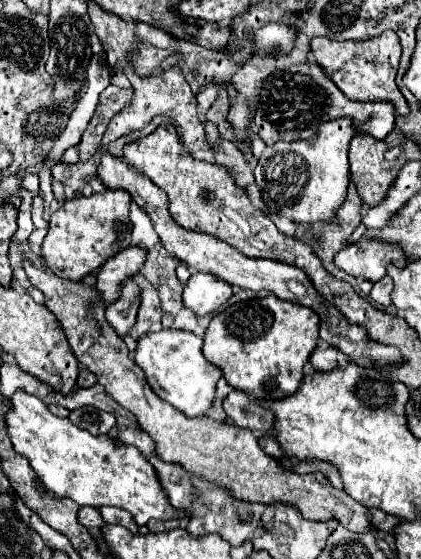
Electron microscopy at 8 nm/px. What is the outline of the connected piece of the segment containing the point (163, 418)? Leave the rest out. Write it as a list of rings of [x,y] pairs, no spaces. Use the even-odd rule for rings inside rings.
[[[23,264],[29,280],[47,296],[47,308],[57,316],[61,322],[69,346],[77,360],[97,376],[99,384],[105,386],[107,394],[121,404],[125,410],[135,414],[139,426],[155,440],[157,454],[165,462],[181,464],[189,472],[205,476],[211,482],[223,484],[233,492],[235,498],[259,504],[273,504],[285,502],[297,506],[307,520],[329,520],[337,518],[343,526],[351,532],[367,532],[371,528],[367,520],[367,508],[359,502],[351,500],[341,490],[335,490],[325,474],[297,474],[283,468],[275,458],[267,456],[253,436],[251,430],[229,426],[225,422],[215,422],[207,416],[201,418],[187,418],[183,412],[167,404],[165,400],[157,398],[145,376],[143,370],[135,364],[129,356],[125,342],[115,334],[115,330],[105,322],[101,304],[97,302],[97,320],[93,318],[93,310],[89,308],[93,300],[93,290],[85,288],[81,282],[71,282],[57,278],[55,274],[45,274],[31,264]]]

